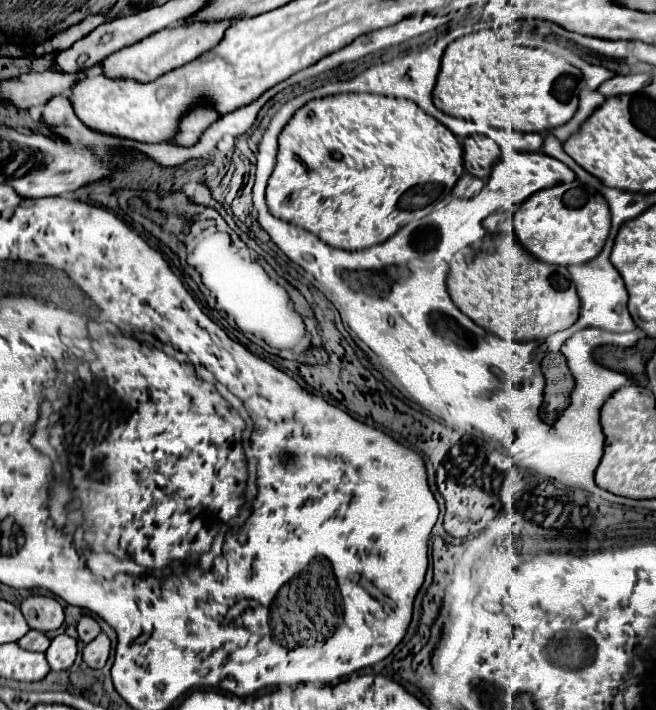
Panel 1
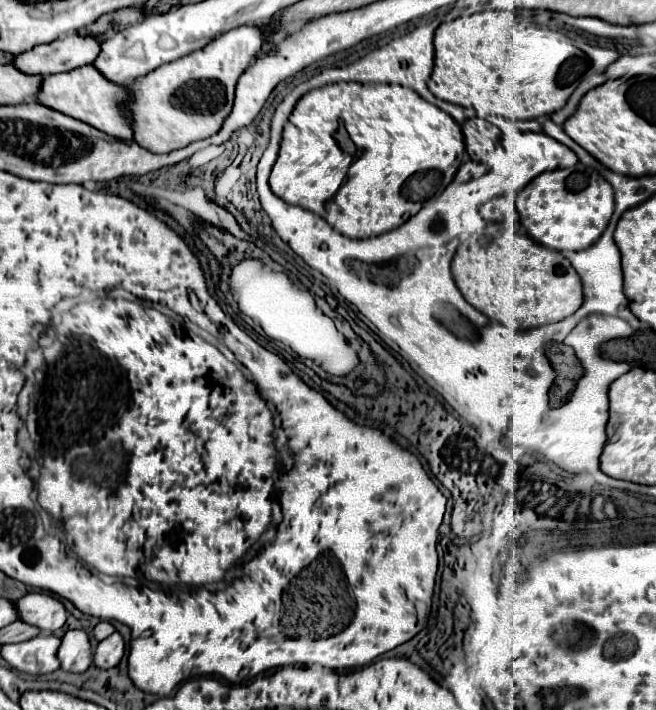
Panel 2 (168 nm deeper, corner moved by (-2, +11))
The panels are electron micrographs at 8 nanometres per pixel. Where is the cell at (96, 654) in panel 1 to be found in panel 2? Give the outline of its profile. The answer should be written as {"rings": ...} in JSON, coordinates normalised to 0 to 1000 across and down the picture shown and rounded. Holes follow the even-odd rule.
{"rings":[[[175,890],[166,899],[160,899],[157,904],[151,904],[151,910],[145,915],[145,938],[154,944],[175,941],[184,932],[188,921],[191,921],[191,904],[188,904],[184,893]]]}

